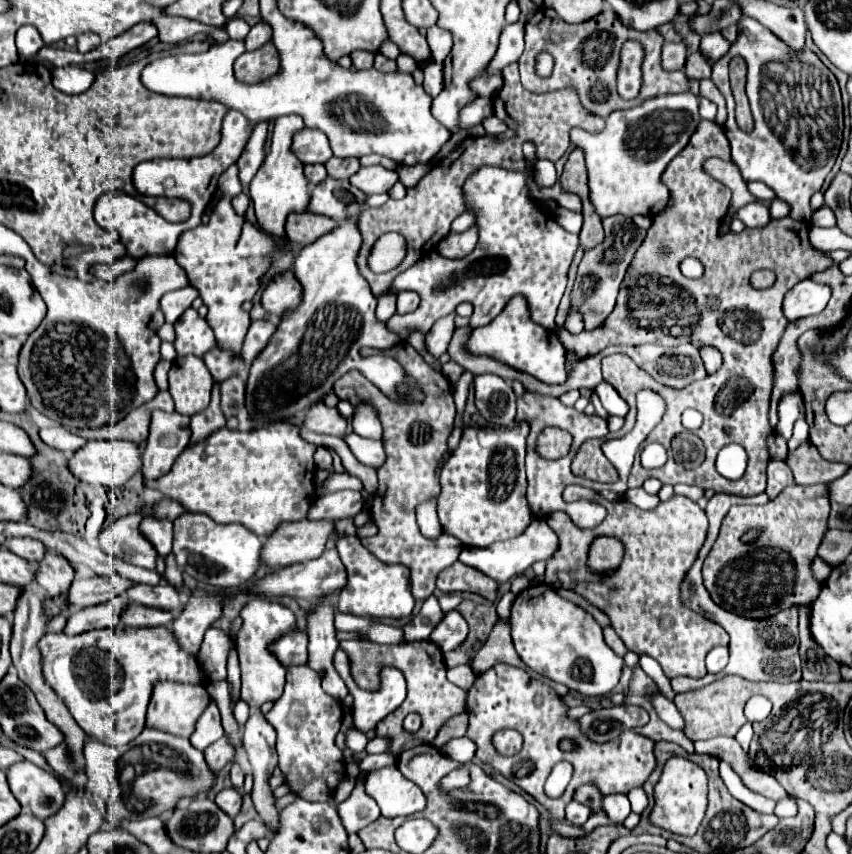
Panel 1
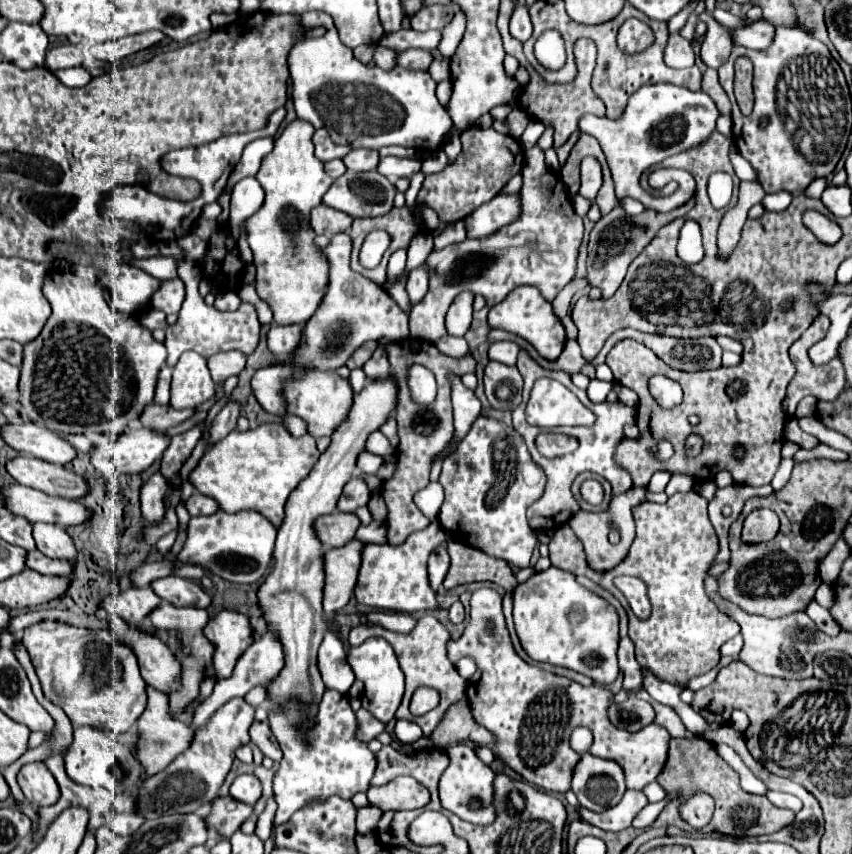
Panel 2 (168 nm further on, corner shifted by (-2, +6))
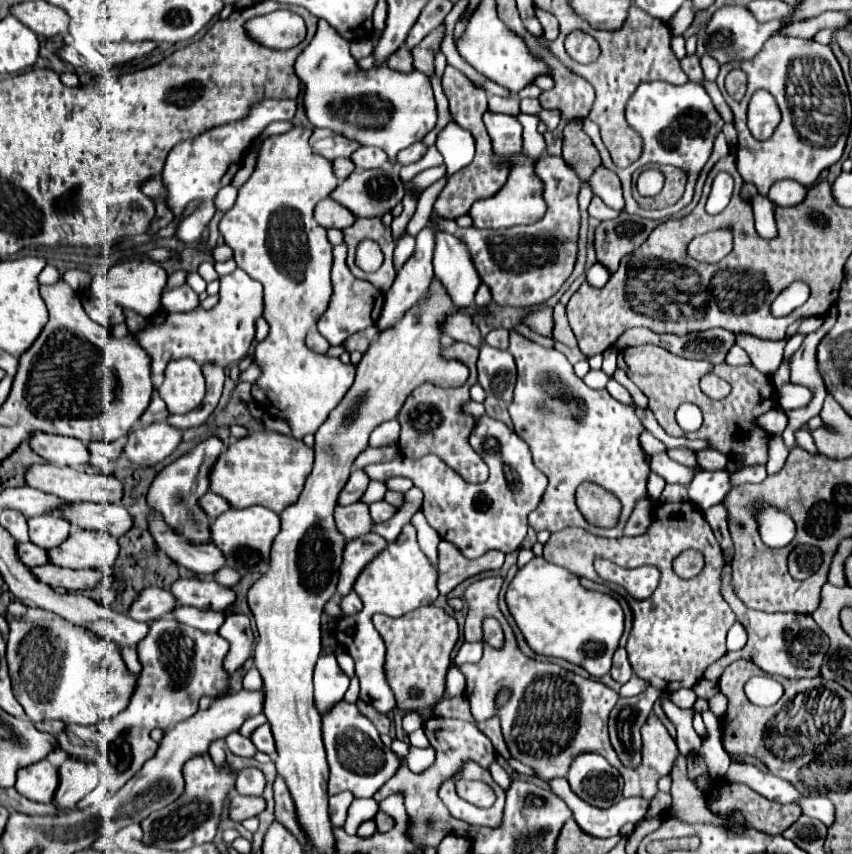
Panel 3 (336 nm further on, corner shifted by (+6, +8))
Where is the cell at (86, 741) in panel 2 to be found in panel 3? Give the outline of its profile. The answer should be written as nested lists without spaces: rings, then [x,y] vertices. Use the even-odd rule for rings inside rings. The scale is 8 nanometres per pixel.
[[[172,618],[156,620],[150,626],[148,636],[138,644],[142,674],[128,708],[94,726],[66,726],[60,734],[56,734],[56,750],[76,756],[76,760],[86,764],[96,764],[102,770],[104,786],[110,792],[116,792],[156,753],[159,744],[150,738],[152,728],[160,726],[162,730],[168,730],[198,710],[200,696],[216,698],[224,694],[228,674],[222,668],[222,658],[226,652],[228,642],[218,634],[198,632],[190,626],[174,622]]]

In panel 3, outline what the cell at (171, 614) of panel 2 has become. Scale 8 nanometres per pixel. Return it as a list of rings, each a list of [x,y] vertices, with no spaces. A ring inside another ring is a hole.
[[[178,606],[174,608],[174,620],[198,628],[202,632],[216,632],[224,622],[224,612],[214,610],[198,610],[192,606]]]

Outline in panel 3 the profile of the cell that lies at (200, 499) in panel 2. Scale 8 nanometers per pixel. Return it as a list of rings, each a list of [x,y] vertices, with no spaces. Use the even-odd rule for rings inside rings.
[[[206,492],[206,494],[198,500],[198,504],[202,504],[202,510],[210,516],[210,520],[214,520],[214,518],[220,516],[222,512],[230,510],[230,504],[228,504],[222,496],[216,496],[214,492]]]

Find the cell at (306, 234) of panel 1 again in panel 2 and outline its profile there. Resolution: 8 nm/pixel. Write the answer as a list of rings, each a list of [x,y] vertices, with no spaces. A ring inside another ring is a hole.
[[[320,204],[318,208],[312,210],[312,226],[314,226],[316,234],[334,236],[334,234],[346,232],[352,226],[352,220],[354,218],[348,216],[346,212],[338,212],[324,204]]]

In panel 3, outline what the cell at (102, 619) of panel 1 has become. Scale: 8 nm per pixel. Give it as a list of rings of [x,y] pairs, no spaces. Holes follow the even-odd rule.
[[[144,588],[136,600],[130,604],[128,616],[138,622],[148,622],[156,618],[170,618],[176,606],[174,596],[164,588]]]

